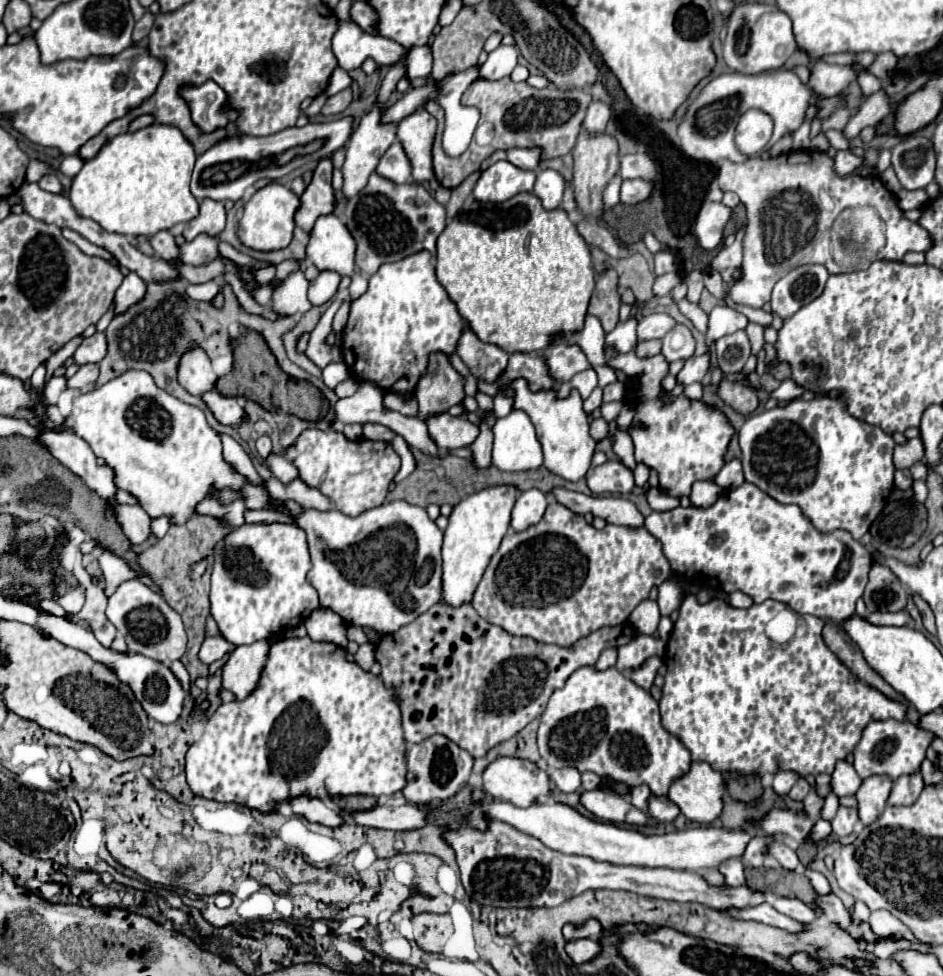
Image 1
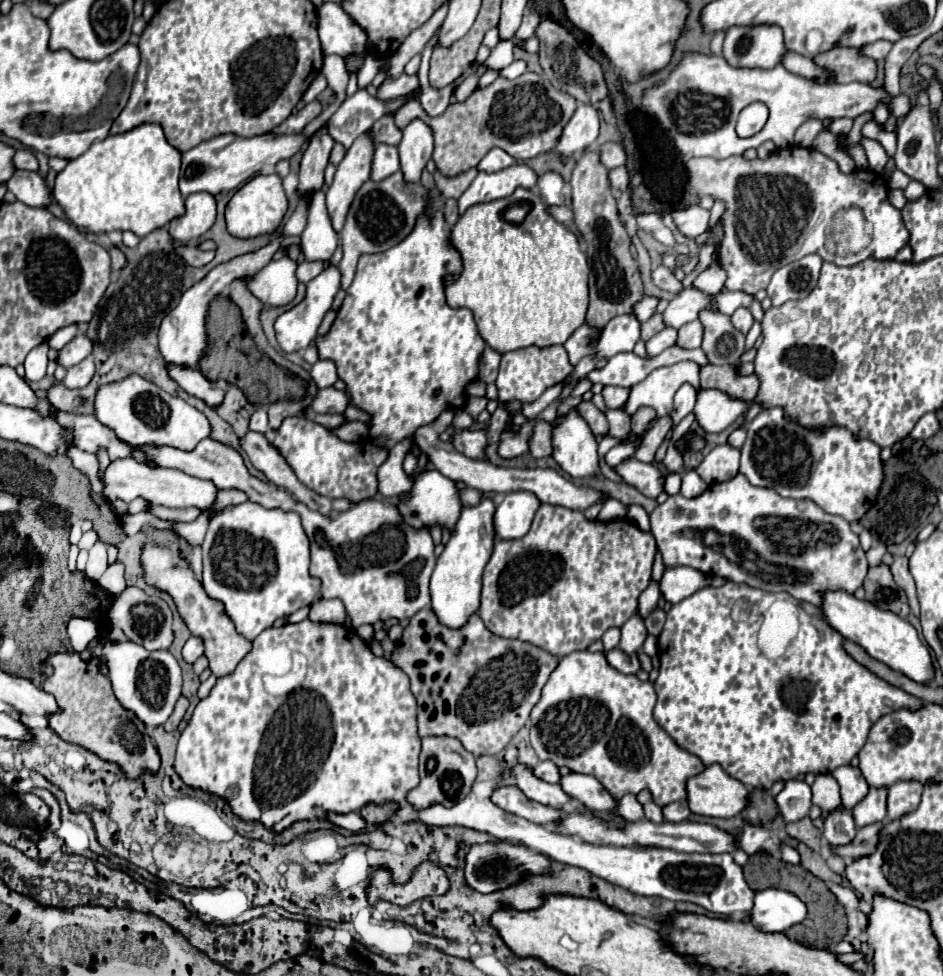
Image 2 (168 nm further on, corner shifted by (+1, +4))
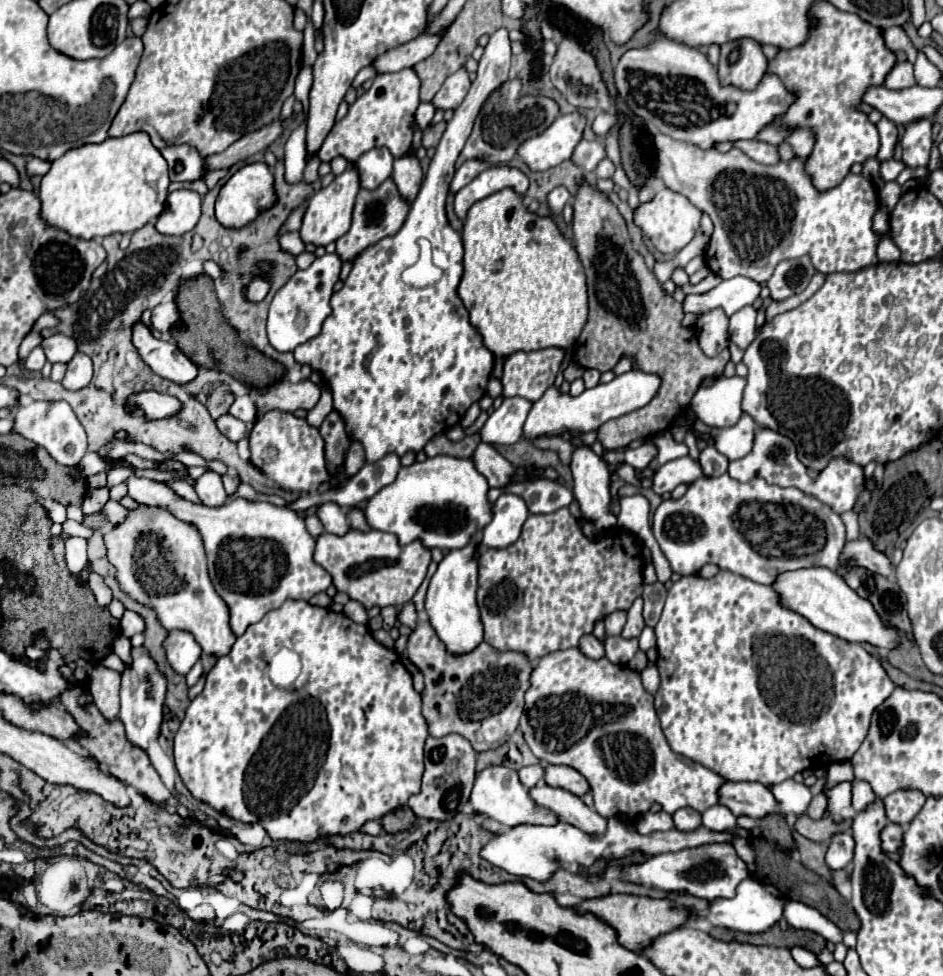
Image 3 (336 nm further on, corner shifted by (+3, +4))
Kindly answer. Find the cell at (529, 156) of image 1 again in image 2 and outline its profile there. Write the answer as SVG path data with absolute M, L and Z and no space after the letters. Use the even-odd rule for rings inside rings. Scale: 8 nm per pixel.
M492 148L480 162L478 162L478 170L480 172L496 172L496 170L502 170L502 168L508 168L508 166L512 166L512 164L516 164L516 160L510 156L510 154L506 154L504 150L500 150L500 148Z

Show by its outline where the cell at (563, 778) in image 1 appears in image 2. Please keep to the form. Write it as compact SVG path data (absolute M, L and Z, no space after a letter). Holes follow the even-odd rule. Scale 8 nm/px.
M540 762L540 764L536 764L534 768L532 768L532 774L534 776L538 776L540 780L544 780L544 782L552 782L552 784L556 784L556 782L560 782L560 772L558 772L558 766L556 764L552 764L552 762Z

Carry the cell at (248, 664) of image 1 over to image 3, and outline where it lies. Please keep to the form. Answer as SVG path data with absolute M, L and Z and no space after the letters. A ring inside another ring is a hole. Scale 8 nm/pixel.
M140 506L132 510L124 524L104 528L108 560L116 566L120 588L140 604L152 606L166 630L186 630L194 634L204 654L226 656L236 636L230 628L230 610L214 592L208 572L202 538L194 524L180 522L162 508Z

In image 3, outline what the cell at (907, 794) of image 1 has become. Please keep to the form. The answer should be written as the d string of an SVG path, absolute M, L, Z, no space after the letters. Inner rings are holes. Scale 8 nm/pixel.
M896 790L884 798L886 816L890 822L896 822L902 828L906 828L906 824L910 824L910 820L924 806L924 800L926 796L918 790Z

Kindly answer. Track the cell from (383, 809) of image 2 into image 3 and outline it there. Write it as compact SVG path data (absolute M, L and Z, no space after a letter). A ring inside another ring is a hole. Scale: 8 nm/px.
M408 806L396 808L396 810L392 810L392 812L388 812L380 818L380 824L382 824L384 832L392 832L392 834L410 828L414 822L416 822L416 816Z

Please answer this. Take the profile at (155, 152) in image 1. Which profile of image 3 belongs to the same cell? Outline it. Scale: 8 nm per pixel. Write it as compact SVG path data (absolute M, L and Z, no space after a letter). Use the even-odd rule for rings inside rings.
M134 132L122 138L106 138L100 144L84 144L80 148L72 148L62 158L52 162L52 168L42 178L38 192L42 200L42 216L48 224L82 240L92 240L116 232L134 232L146 226L150 220L156 220L166 210L168 186L170 178L164 156L150 142L146 132Z

